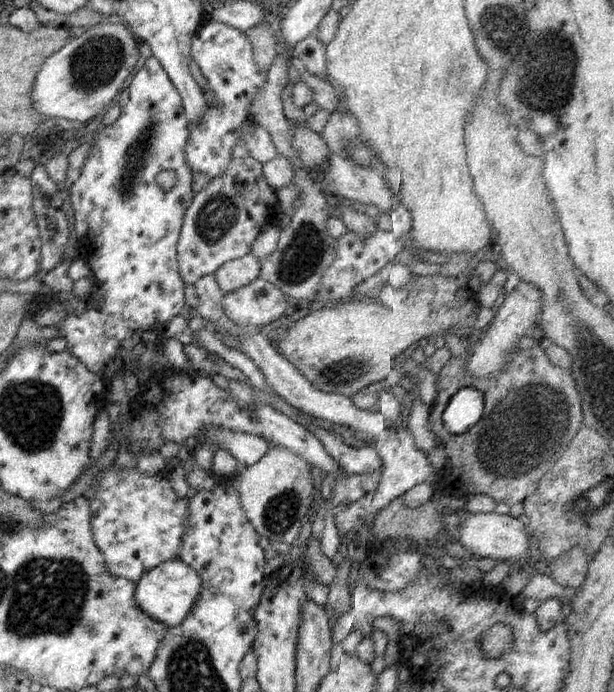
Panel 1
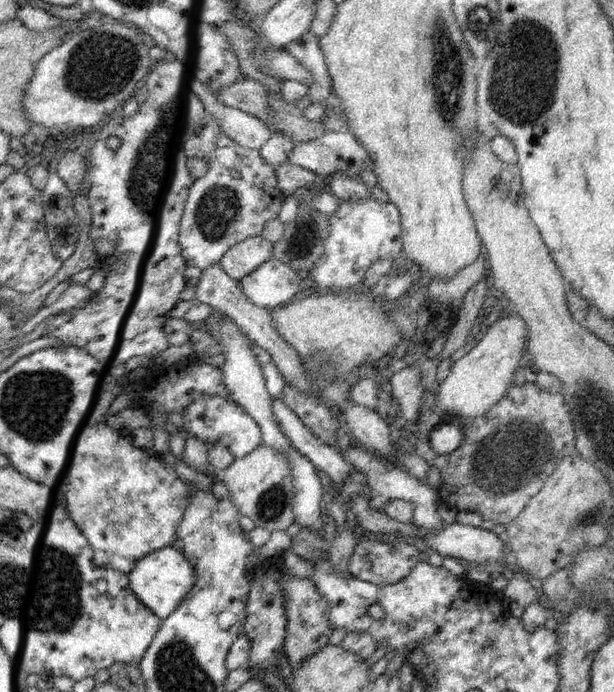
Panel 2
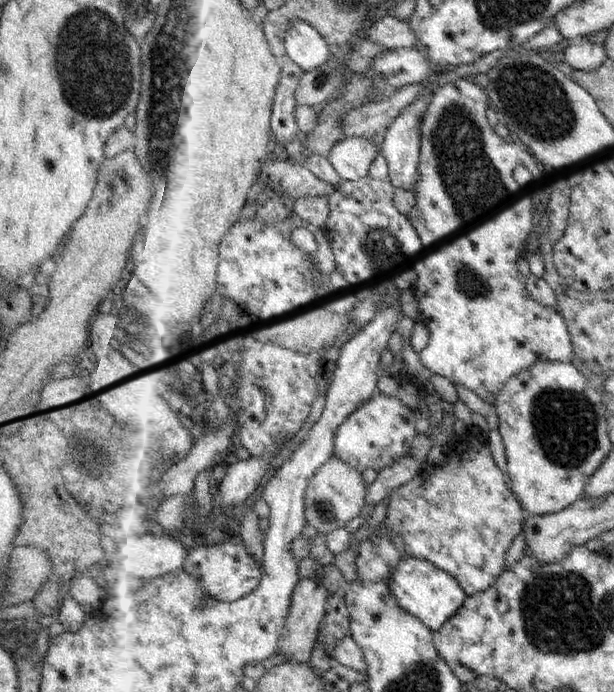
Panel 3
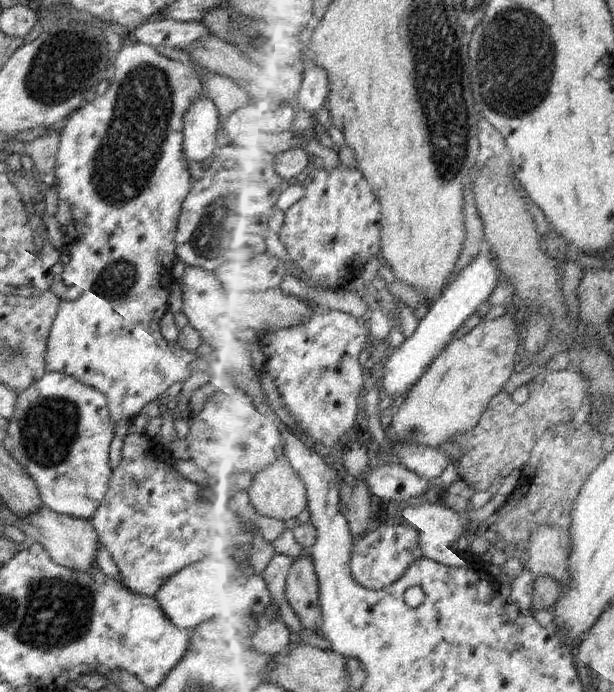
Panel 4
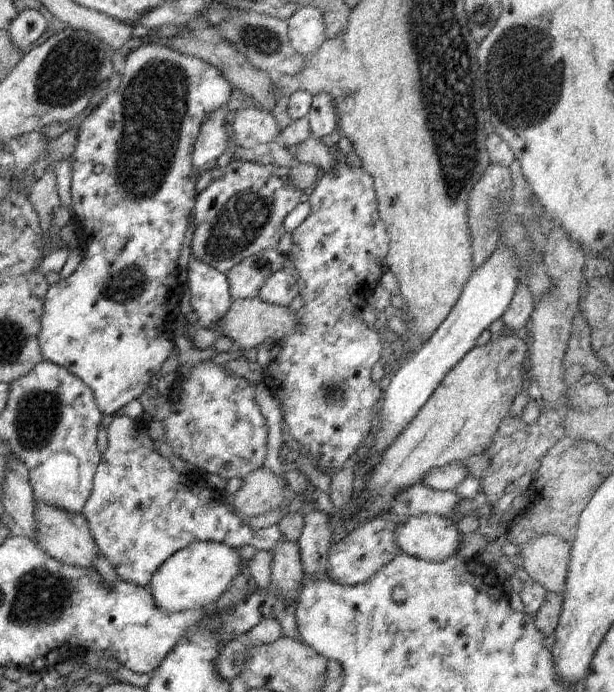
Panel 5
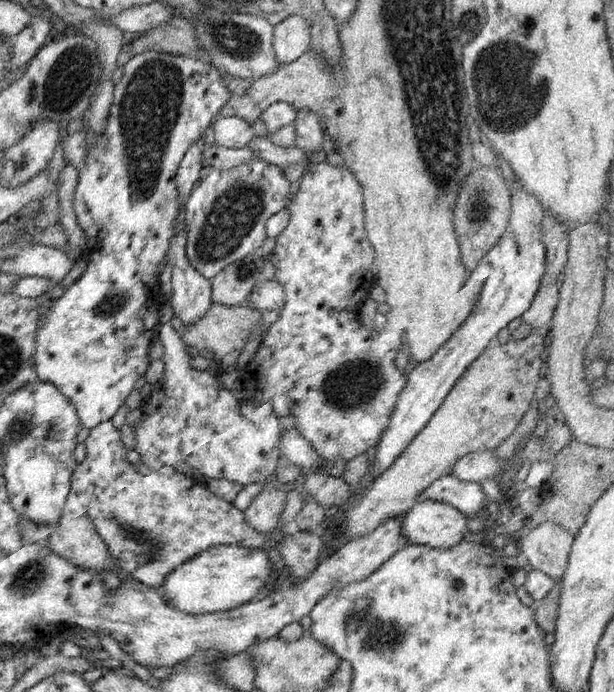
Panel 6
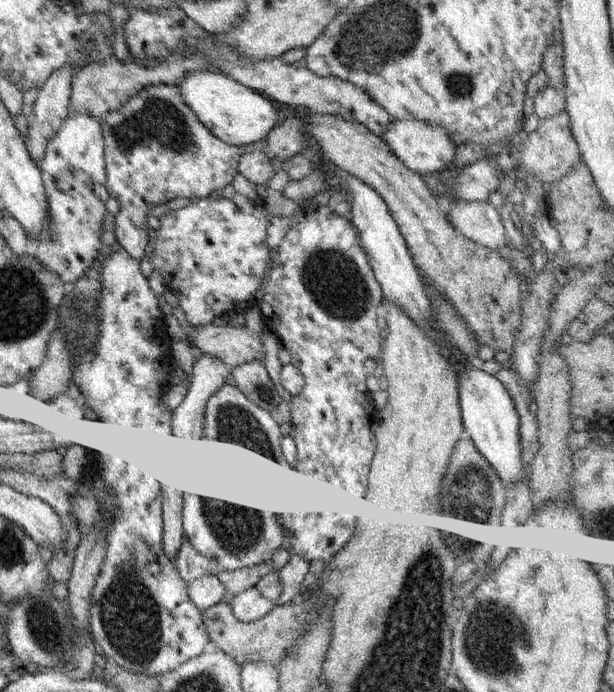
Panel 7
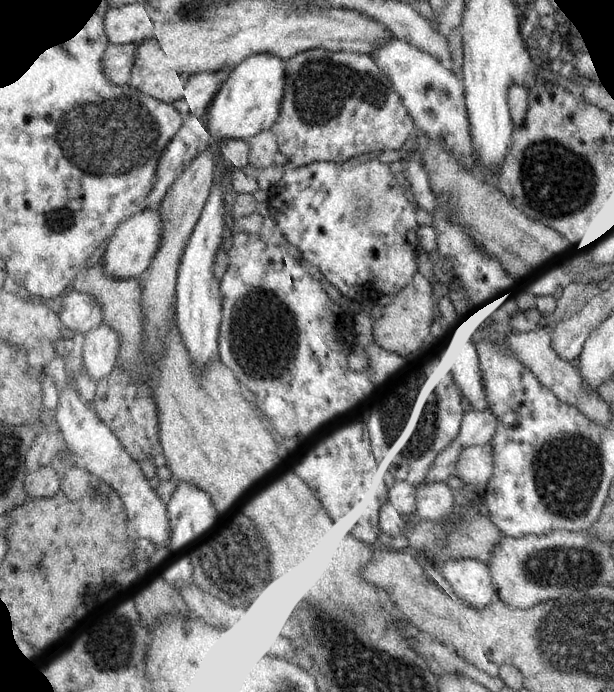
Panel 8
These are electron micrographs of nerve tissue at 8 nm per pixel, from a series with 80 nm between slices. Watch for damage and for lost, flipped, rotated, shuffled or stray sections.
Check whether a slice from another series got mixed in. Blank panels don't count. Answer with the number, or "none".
none

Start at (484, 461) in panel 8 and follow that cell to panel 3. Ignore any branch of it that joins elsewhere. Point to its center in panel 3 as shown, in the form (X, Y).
(351, 158)

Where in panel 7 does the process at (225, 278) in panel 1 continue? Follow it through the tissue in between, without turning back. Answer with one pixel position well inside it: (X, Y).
(253, 380)

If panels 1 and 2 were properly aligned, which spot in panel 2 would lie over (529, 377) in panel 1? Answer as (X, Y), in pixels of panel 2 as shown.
(517, 407)

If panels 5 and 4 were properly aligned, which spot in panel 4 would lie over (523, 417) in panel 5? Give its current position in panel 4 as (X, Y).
(512, 402)

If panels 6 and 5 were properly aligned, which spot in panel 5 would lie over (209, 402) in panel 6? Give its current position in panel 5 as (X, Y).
(228, 387)

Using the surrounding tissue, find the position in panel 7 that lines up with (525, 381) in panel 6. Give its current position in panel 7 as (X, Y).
(510, 315)

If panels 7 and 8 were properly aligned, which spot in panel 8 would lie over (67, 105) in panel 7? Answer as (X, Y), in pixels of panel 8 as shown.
(405, 37)

